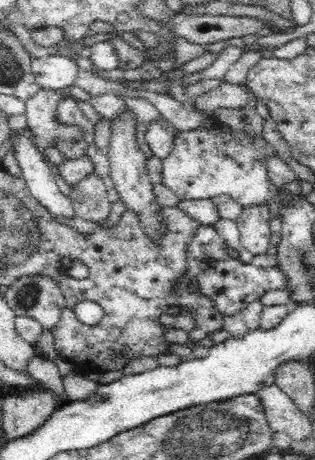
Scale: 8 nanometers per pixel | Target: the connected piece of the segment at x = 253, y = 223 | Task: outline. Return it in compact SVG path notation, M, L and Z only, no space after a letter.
M266 205L244 208L236 219L240 242L254 256L264 254L276 239L269 230L269 210Z

